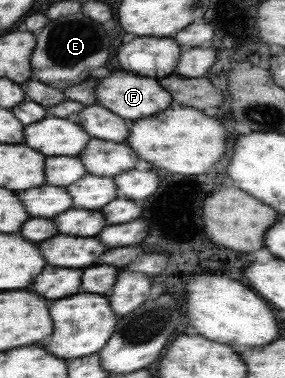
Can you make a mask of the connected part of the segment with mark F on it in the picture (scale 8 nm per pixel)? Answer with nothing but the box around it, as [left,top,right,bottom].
[94,70,174,121]

